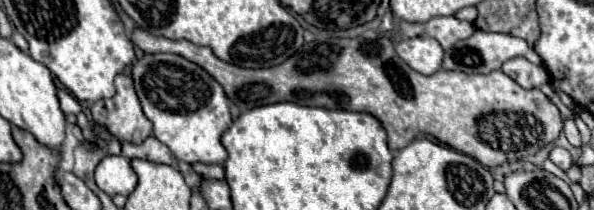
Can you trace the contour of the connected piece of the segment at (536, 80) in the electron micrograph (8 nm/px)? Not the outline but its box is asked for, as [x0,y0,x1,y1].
[502,57,548,89]

